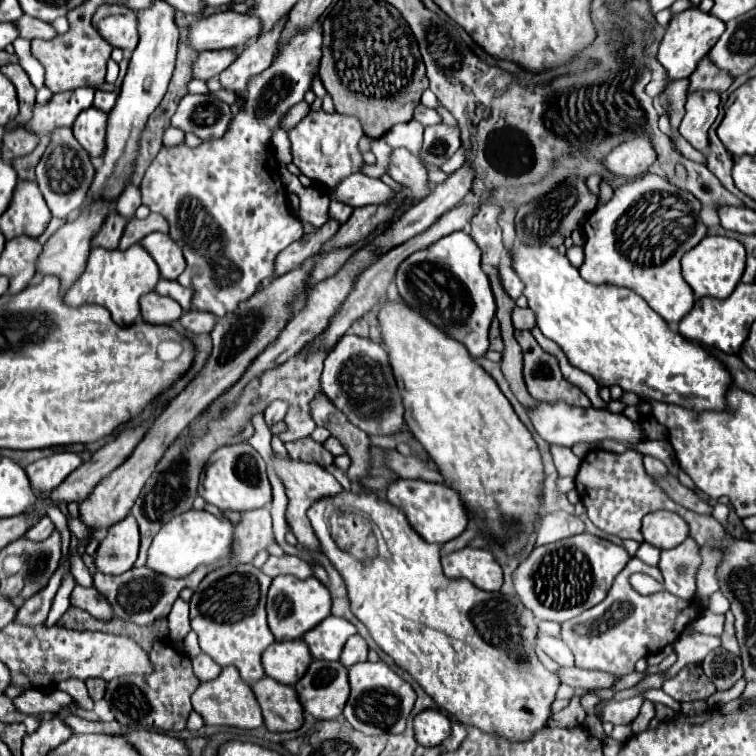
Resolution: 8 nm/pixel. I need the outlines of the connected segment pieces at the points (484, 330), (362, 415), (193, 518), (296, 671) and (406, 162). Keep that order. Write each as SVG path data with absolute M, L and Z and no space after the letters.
M450 233L428 249L412 253L412 257L400 263L396 285L408 305L418 309L450 337L464 343L474 359L488 351L488 329L496 315L496 303L488 277L480 269L480 249L468 233Z
M346 333L324 359L322 393L346 413L348 421L372 435L392 435L404 425L402 397L398 393L384 347L368 337Z
M190 509L164 523L148 549L146 567L170 579L182 579L196 571L200 565L216 565L218 561L230 559L234 543L234 523L228 517L216 517L208 511Z
M302 639L272 643L262 653L262 665L268 677L284 685L294 685L312 663L308 645Z
M394 149L390 155L390 165L388 165L388 175L398 181L400 185L406 185L410 189L410 195L420 201L424 199L430 189L428 189L428 175L422 163L406 149Z

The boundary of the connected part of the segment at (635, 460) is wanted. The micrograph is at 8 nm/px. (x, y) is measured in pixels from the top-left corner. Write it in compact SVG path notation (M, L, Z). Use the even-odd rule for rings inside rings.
M604 449L588 451L586 457L582 459L580 471L576 475L576 489L580 493L582 503L588 509L590 521L598 529L602 529L610 535L618 535L620 539L634 539L640 543L642 541L642 531L640 531L642 517L646 513L658 511L658 509L668 509L668 511L674 511L680 517L684 517L686 523L690 525L690 537L696 539L700 545L704 545L712 537L714 539L724 537L722 525L712 515L696 515L694 511L688 511L686 507L674 503L652 481L652 477L648 477L648 473L644 471L644 465L642 465L642 455L636 451L626 451L622 455L610 453Z

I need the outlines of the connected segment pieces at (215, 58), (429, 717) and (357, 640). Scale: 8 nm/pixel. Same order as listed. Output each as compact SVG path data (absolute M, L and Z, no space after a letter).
M224 49L224 51L204 51L200 53L194 63L192 63L192 77L208 81L216 75L220 75L234 59L236 59L234 49Z
M424 709L414 717L414 733L420 745L436 747L448 737L450 721L438 709Z
M356 633L356 635L352 635L352 637L346 641L346 645L344 645L344 649L342 649L342 655L340 655L340 663L342 663L344 667L352 667L352 665L362 663L362 661L366 661L366 659L368 659L368 645L366 645L366 641Z

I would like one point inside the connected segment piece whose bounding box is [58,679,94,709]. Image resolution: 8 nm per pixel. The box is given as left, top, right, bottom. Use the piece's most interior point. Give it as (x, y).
(76, 689)

